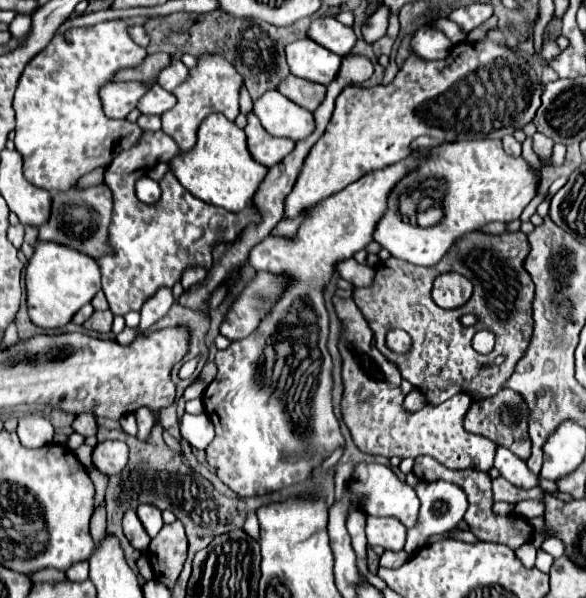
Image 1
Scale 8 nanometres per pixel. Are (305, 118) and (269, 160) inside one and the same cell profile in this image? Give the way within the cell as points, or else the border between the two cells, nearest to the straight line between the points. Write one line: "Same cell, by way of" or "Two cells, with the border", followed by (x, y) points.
Two cells, with the border (252, 112), (259, 117), (263, 128), (269, 134), (290, 138), (296, 143)

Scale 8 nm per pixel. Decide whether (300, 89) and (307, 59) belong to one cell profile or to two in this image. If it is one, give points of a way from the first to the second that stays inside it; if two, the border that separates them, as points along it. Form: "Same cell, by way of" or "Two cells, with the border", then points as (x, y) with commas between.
Two cells, with the border (291, 75), (298, 76), (299, 78), (304, 78), (305, 80), (311, 82), (318, 82), (319, 84), (324, 84), (326, 87)

